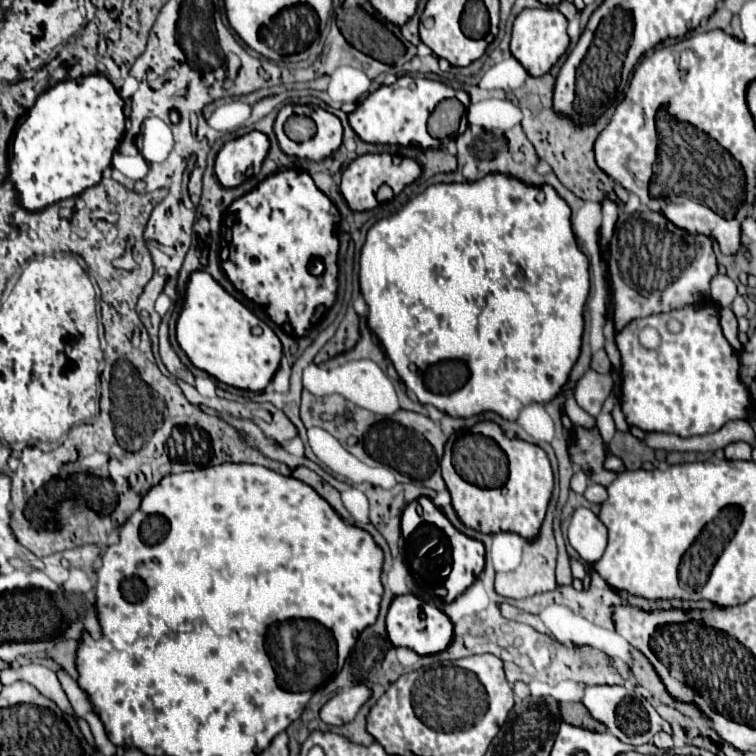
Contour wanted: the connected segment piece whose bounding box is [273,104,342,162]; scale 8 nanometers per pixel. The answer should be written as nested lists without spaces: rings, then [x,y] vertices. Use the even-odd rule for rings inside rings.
[[[292,104],[285,105],[278,113],[278,115],[275,119],[275,122],[274,122],[273,129],[274,129],[275,135],[277,137],[279,147],[282,149],[283,152],[285,152],[289,156],[296,155],[296,156],[298,156],[298,158],[306,158],[306,160],[310,160],[310,162],[320,162],[320,160],[324,160],[324,158],[328,158],[328,156],[330,156],[330,154],[334,154],[334,152],[336,152],[336,150],[338,150],[338,148],[340,148],[340,144],[342,144],[342,124],[340,124],[340,120],[338,120],[338,118],[336,118],[336,116],[334,116],[334,114],[330,114],[330,112],[326,112],[326,110],[322,110],[322,108],[318,108],[318,106],[294,106],[294,112],[293,112]],[[294,112],[296,112],[296,114],[306,114],[306,116],[310,116],[310,118],[312,118],[312,120],[314,120],[314,122],[316,122],[316,126],[318,126],[318,132],[316,132],[316,134],[314,134],[314,138],[310,138],[310,140],[308,140],[308,142],[302,142],[302,144],[297,144],[297,142],[290,140],[284,132],[284,123],[288,119],[288,117],[290,117]]]

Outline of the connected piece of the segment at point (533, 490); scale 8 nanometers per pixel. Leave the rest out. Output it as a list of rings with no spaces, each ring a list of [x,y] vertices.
[[[452,436],[445,444],[444,454],[440,461],[441,474],[450,494],[452,506],[462,520],[464,526],[478,530],[482,534],[496,534],[496,532],[516,532],[526,540],[534,540],[540,532],[544,522],[544,514],[548,508],[548,500],[552,496],[554,476],[546,452],[530,442],[520,440],[520,446],[512,446],[512,442],[500,444],[504,454],[512,454],[510,476],[502,488],[478,488],[458,476],[452,465]]]

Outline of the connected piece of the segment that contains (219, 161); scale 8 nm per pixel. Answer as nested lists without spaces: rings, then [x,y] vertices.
[[[250,132],[226,142],[214,164],[218,182],[224,188],[236,188],[250,176],[258,174],[268,148],[268,136],[262,132]]]

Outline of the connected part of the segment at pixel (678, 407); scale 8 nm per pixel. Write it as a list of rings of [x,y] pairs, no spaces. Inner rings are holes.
[[[706,304],[700,310],[682,308],[670,314],[632,320],[616,334],[616,344],[624,362],[622,410],[628,424],[646,432],[666,432],[688,438],[716,432],[728,420],[746,418],[750,404],[748,390],[738,378],[738,356],[720,330],[718,306]],[[668,318],[678,318],[682,322],[678,334],[668,330]],[[644,326],[652,326],[660,332],[662,342],[656,350],[648,350],[638,342],[638,334]],[[688,336],[698,336],[698,350]]]

